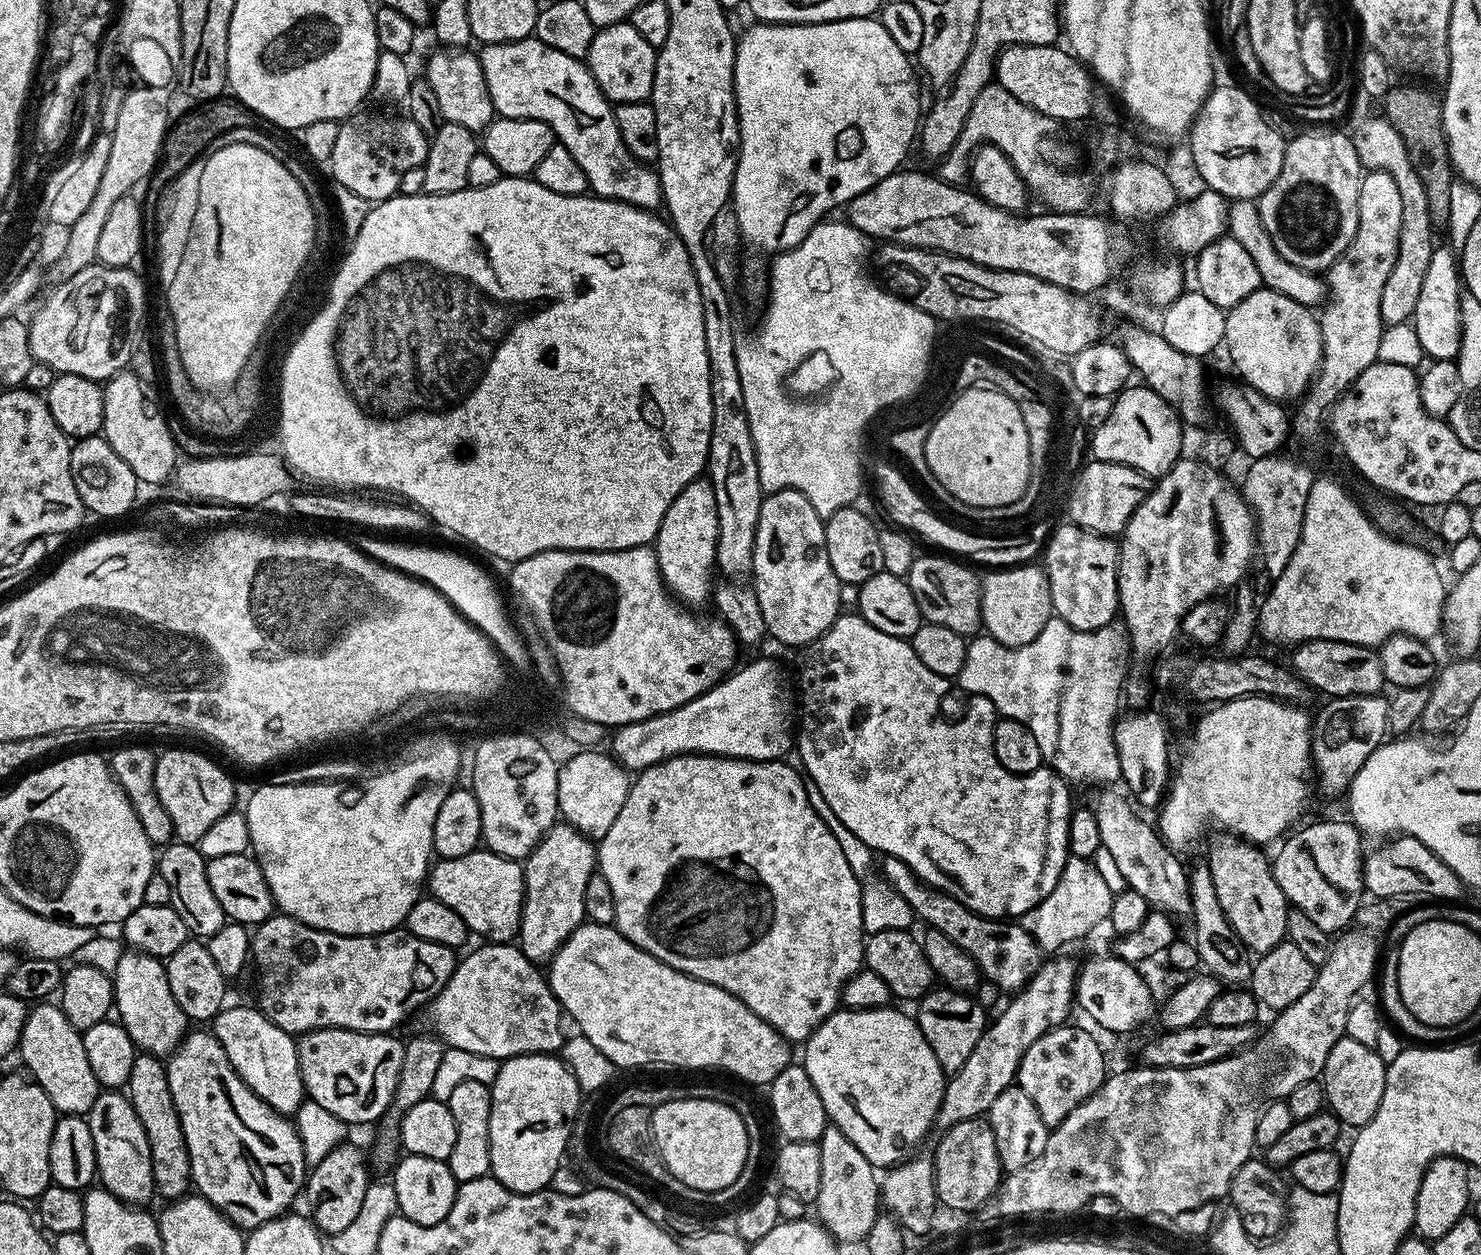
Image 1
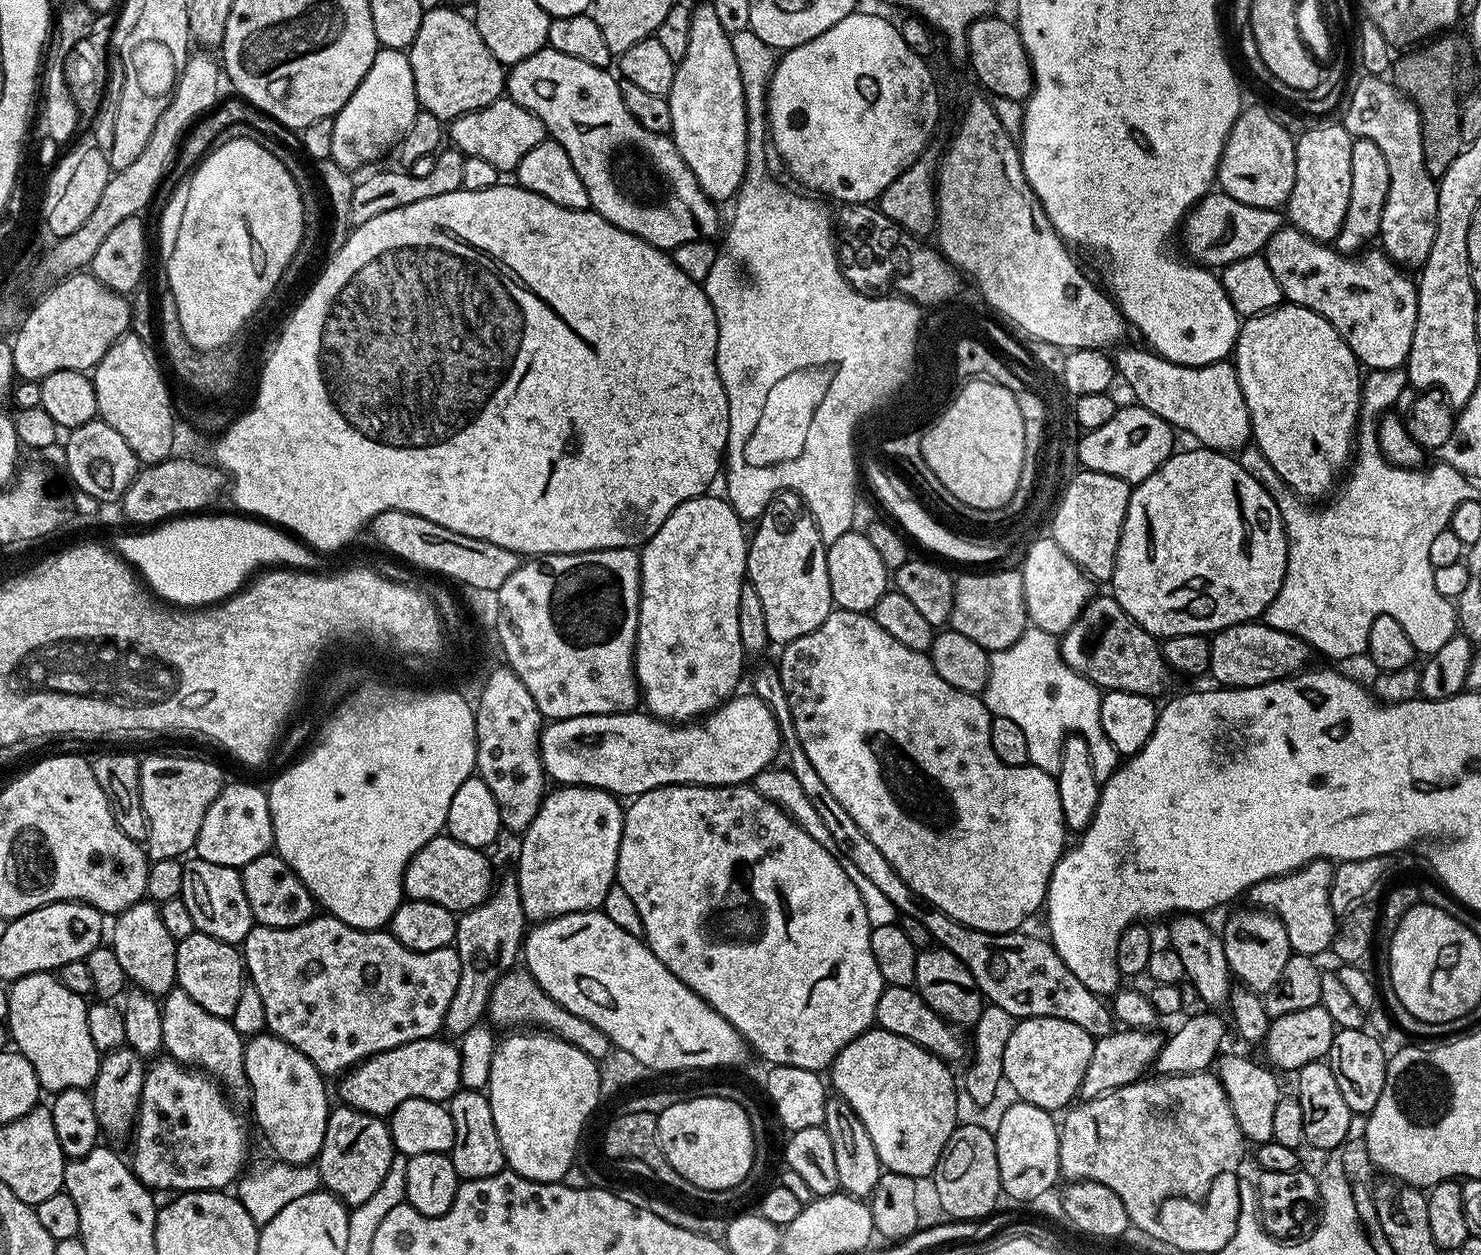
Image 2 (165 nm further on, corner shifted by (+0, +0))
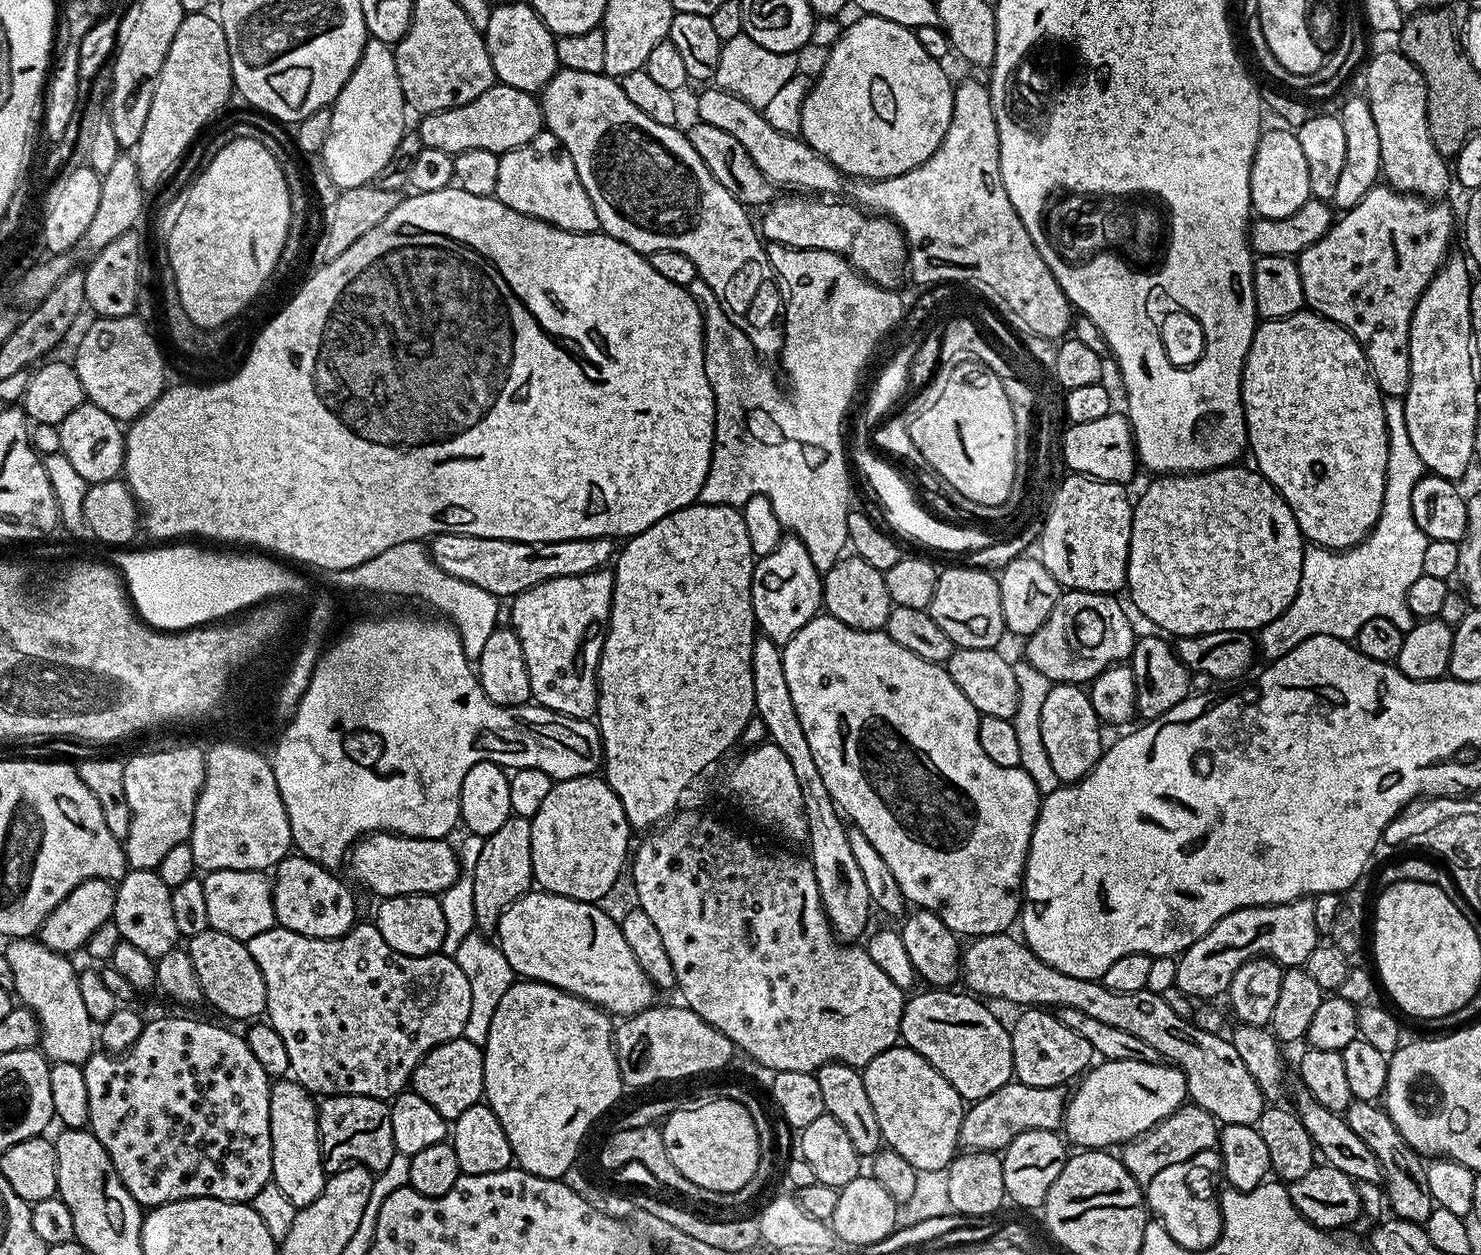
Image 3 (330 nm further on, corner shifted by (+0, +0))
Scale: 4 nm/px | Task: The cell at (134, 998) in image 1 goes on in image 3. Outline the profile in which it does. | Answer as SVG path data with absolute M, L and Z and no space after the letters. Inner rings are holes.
M129 870L125 872L124 879L115 885L115 890L111 921L117 924L121 940L130 942L130 946L138 946L142 954L154 961L162 954L170 954L170 950L181 943L182 937L174 922L174 909L170 906L172 889L162 882L155 870Z

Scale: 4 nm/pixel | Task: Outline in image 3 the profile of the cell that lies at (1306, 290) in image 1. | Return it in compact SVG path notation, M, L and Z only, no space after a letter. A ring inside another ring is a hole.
M1377 183L1358 206L1347 209L1341 215L1344 217L1341 220L1339 217L1331 230L1314 242L1314 246L1306 246L1296 260L1305 305L1342 326L1360 343L1374 382L1385 397L1403 398L1406 394L1410 382L1408 335L1412 315L1426 286L1448 259L1452 231L1458 228L1457 213L1455 216L1450 205L1440 203L1444 202L1433 202L1410 192L1397 192L1387 183Z

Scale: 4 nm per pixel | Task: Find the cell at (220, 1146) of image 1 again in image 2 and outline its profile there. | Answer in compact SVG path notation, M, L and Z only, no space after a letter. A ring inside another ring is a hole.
M178 986L162 1000L162 1038L163 1051L171 1059L207 1072L233 1101L249 1095L244 1069L245 1037L234 1030L231 1019L210 1014L210 1010L202 1010L202 1006L198 1006L198 1002L194 1002L194 998L190 998L190 994Z

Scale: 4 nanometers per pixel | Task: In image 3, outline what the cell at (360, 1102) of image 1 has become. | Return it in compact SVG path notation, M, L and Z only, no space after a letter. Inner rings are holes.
M463 1038L440 1044L426 1053L420 1065L412 1071L411 1091L417 1092L442 1118L455 1122L458 1114L481 1103L484 1094L484 1050L481 1045Z

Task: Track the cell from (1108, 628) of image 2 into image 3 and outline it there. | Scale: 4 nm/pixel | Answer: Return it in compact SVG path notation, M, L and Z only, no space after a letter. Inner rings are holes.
M1061 591L1050 618L1023 641L1023 659L1034 670L1046 674L1049 682L1081 686L1102 674L1102 670L1131 661L1138 632L1132 629L1129 609L1124 609L1116 599L1106 592Z

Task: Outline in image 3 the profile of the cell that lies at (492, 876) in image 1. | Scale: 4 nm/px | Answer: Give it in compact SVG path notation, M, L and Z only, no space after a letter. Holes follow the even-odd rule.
M374 832L359 840L350 849L352 876L360 884L365 884L376 898L386 896L431 896L441 894L448 887L454 886L459 878L460 860L457 849L448 845L447 839L423 840L413 836L397 836L394 832Z

